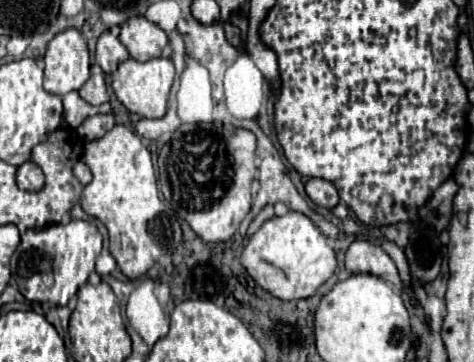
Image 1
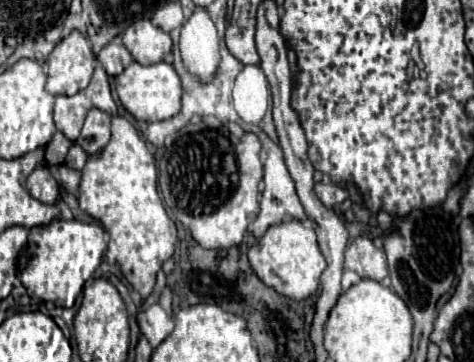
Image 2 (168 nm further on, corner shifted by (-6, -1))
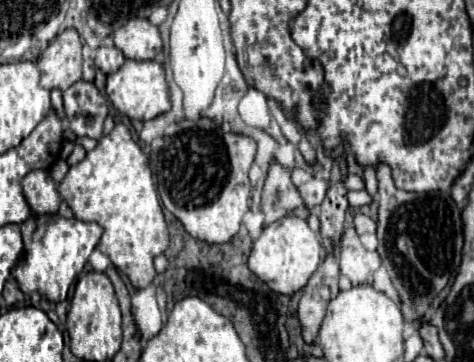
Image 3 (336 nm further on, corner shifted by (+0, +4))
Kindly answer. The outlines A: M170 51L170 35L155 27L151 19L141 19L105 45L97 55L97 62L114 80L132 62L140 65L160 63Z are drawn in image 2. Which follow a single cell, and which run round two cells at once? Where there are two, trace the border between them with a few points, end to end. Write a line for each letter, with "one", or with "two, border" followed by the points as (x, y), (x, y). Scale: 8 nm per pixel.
A: two, border (120, 37), (119, 39), (133, 61)

